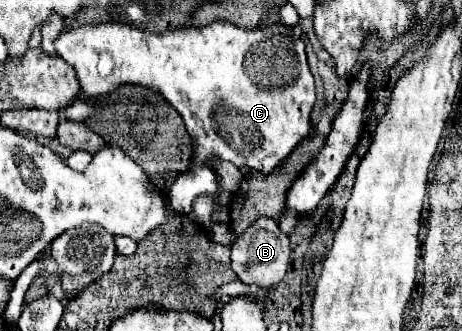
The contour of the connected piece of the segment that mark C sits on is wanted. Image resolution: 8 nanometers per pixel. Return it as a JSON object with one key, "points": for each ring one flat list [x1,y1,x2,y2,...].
{"points":[[109,22,109,24,93,24,93,26,83,26,83,28,77,28,77,30,69,30,69,32,63,32,57,36,55,40,55,48,57,48,57,54,73,66,75,74,77,74,77,80,81,84,81,90,87,94,87,96,101,96,101,94,111,94,115,92,119,86,125,86,125,84,137,84,137,86,143,86,143,88,149,88,151,92,155,94,161,94,167,102,171,102,171,106,181,114,181,118,185,120,185,126,187,126,187,132,191,134,193,138,193,150,195,150,195,162,197,164,207,164,209,160,217,158,221,162,231,162,239,168,247,166,249,170,259,170,263,174,271,172,283,158,287,158,293,148,309,136,309,130,311,130,311,110,313,110,313,104,315,104,315,80,313,80,313,74,309,72,309,66,307,66,307,56,305,56,305,44,303,40,297,36,297,32,293,28,285,28,285,26,271,26,271,28,257,28,257,30,247,30,247,28,237,28,235,24,225,24,225,22,213,22,213,24,207,24,207,26,192,26,185,24,175,30,167,30,167,34,159,34,159,36,165,36,165,38,149,38,151,34,139,30,139,28,133,28,133,26,127,26,127,24,119,24,119,22]]}

